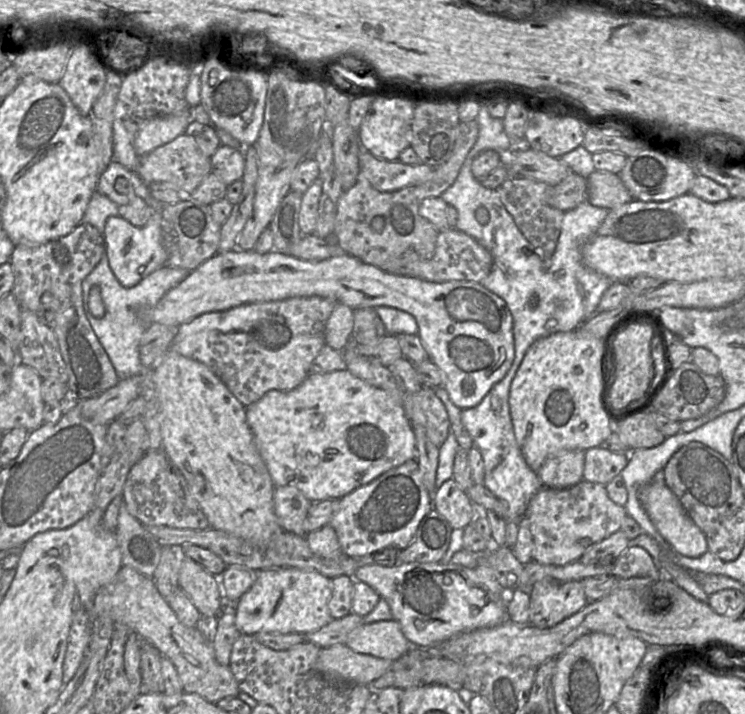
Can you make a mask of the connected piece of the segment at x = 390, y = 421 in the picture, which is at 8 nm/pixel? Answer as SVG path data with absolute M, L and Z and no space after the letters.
M347 369L309 374L295 389L270 390L246 407L246 419L275 487L293 486L311 502L339 500L416 457L416 439L400 402Z

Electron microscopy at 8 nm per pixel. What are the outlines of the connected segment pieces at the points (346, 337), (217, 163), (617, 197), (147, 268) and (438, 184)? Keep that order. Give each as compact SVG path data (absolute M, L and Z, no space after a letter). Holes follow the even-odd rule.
M336 304L325 326L325 344L342 352L351 339L353 310L346 305Z
M220 145L210 158L211 173L229 186L241 180L245 170L244 150L237 150L229 146Z
M595 170L586 180L587 201L595 207L612 210L632 200L616 174Z
M154 212L144 227L136 227L120 216L111 216L106 221L103 237L110 268L124 287L135 286L168 263L170 252L164 246L163 218L160 212Z
M476 120L460 122L451 157L443 165L434 167L434 176L419 185L410 185L393 192L380 192L359 173L355 185L343 192L337 202L333 231L337 237L337 244L346 254L395 275L402 275L397 272L408 263L431 259L439 232L430 221L420 215L420 203L426 198L440 197L452 186L478 135L479 124ZM376 216L381 216L385 220L385 226L381 232L376 232L371 227L371 221Z

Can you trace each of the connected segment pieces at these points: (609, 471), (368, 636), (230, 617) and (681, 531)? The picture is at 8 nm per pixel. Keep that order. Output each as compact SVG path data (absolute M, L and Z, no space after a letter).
M602 447L585 451L583 480L606 485L628 464L628 453L614 453Z
M395 620L360 625L348 634L345 645L354 652L391 661L412 648Z
M225 602L217 617L215 636L212 641L217 662L229 666L233 645L241 633L235 625L235 604Z
M651 482L644 485L638 490L638 499L657 531L675 552L697 558L708 551L706 536L688 516L679 499L666 484L658 485Z

